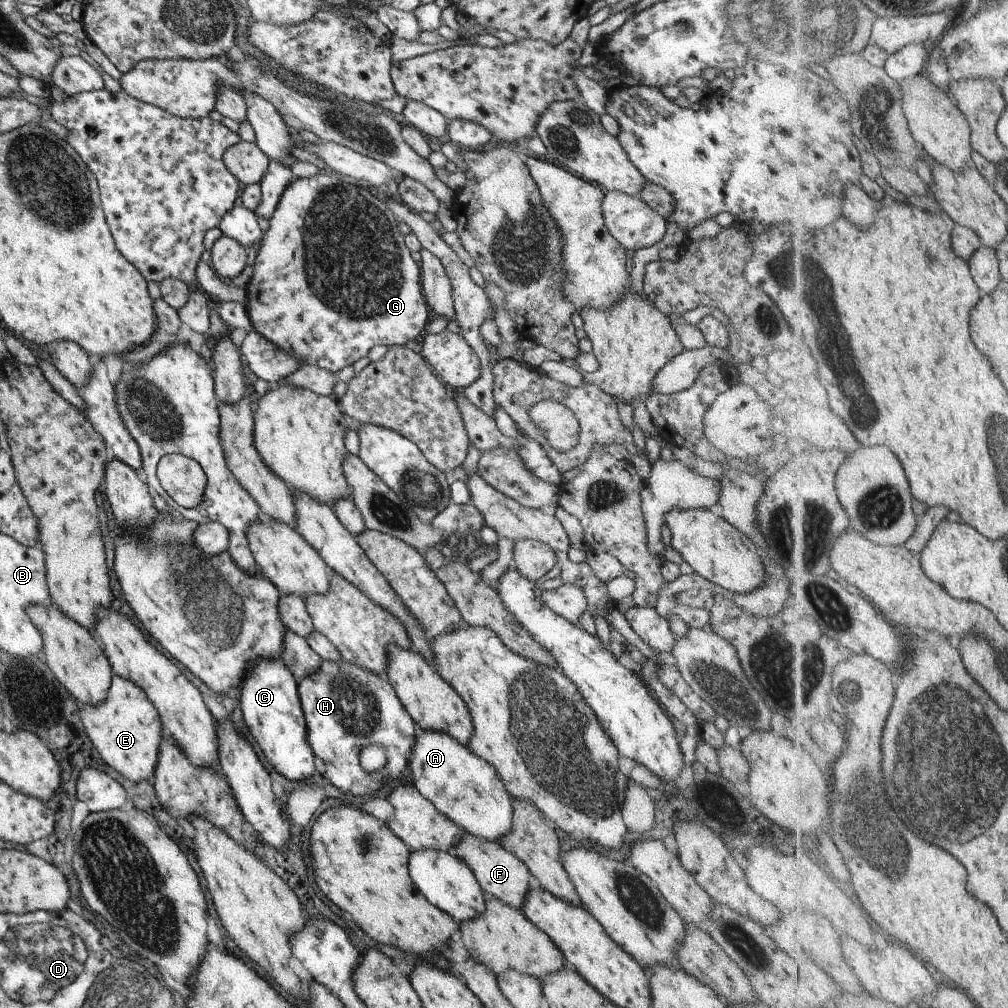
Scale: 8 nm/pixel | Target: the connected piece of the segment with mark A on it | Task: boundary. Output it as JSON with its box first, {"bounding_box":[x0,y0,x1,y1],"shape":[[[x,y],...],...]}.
{"bounding_box":[407,730,512,842],"shape":[[[418,730],[412,751],[409,753],[407,770],[411,784],[416,788],[416,791],[429,800],[437,812],[446,816],[461,831],[483,840],[498,842],[498,838],[504,835],[512,825],[510,794],[499,780],[496,770],[482,758],[475,756],[465,745],[459,744],[457,739],[452,736],[439,731]]]}

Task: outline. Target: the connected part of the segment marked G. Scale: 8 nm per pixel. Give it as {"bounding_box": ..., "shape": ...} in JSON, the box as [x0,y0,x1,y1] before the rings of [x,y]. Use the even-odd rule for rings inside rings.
{"bounding_box":[244,170,428,373],"shape":[[[319,170],[315,176],[309,178],[292,179],[281,193],[274,211],[267,219],[268,228],[262,234],[260,246],[251,267],[252,276],[244,287],[248,319],[252,329],[263,338],[278,346],[282,351],[293,355],[300,364],[307,363],[337,373],[344,366],[349,366],[359,358],[367,356],[367,351],[373,346],[401,347],[416,336],[425,334],[425,326],[428,322],[427,306],[422,295],[419,268],[411,259],[409,250],[403,243],[403,236],[397,229],[399,220],[386,207],[385,202],[367,191],[365,185],[351,185],[343,179],[339,180],[336,172],[323,170]]]}

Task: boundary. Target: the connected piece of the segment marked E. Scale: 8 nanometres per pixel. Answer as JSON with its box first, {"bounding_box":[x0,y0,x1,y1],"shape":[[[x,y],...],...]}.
{"bounding_box":[78,675,163,782],"shape":[[[112,675],[105,698],[99,704],[84,704],[78,708],[87,738],[113,770],[133,782],[151,779],[163,728],[155,707],[136,684]]]}

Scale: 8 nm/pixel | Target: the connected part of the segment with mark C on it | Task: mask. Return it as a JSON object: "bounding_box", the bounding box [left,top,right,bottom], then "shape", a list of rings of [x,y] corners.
{"bounding_box":[237,659,313,782],"shape":[[[255,659],[244,670],[237,686],[240,710],[245,725],[259,745],[263,756],[273,770],[287,780],[299,782],[312,776],[313,756],[307,742],[304,716],[297,694],[296,680],[283,661],[276,659]]]}

